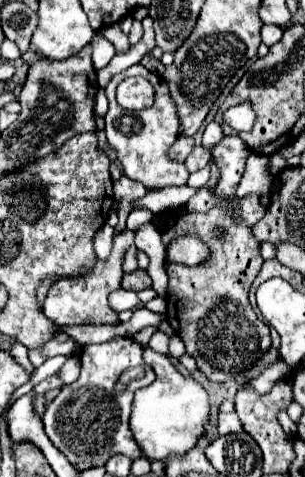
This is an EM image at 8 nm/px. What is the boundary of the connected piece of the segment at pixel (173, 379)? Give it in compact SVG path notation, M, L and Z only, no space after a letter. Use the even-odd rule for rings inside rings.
M144 347L142 357L144 357L144 363L148 363L154 369L156 381L134 393L132 413L130 413L130 431L142 449L142 457L150 461L152 459L166 461L170 455L182 457L192 447L196 447L196 443L200 441L200 435L206 433L206 423L210 421L208 393L192 377L182 377L178 369L170 363L170 357L150 347Z

